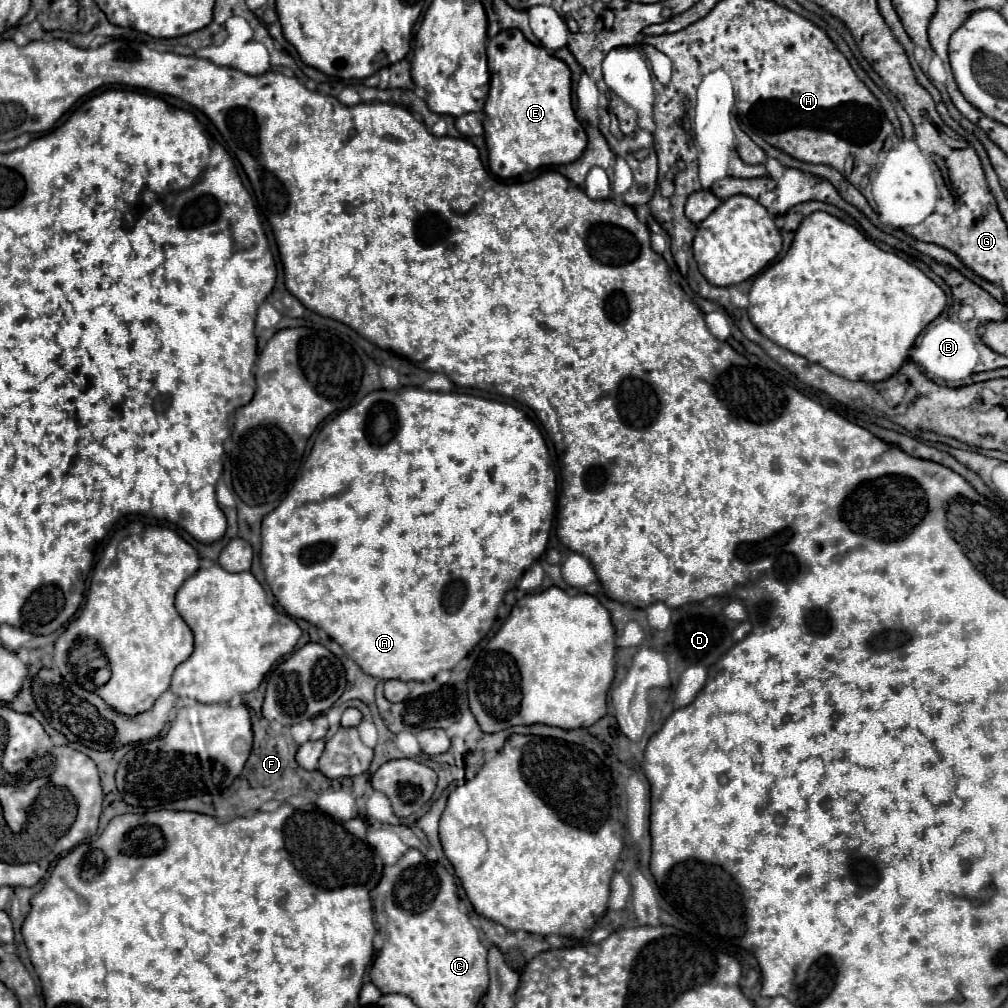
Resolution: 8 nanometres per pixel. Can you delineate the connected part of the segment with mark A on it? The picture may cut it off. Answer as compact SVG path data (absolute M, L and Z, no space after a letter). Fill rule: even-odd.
M421 388L375 390L359 404L325 422L291 492L263 518L261 564L265 580L289 616L323 628L373 678L397 678L403 682L433 680L437 672L451 670L461 662L489 634L505 592L515 588L519 576L541 558L549 540L557 496L557 478L545 440L523 410L505 402L457 392L427 392Z

